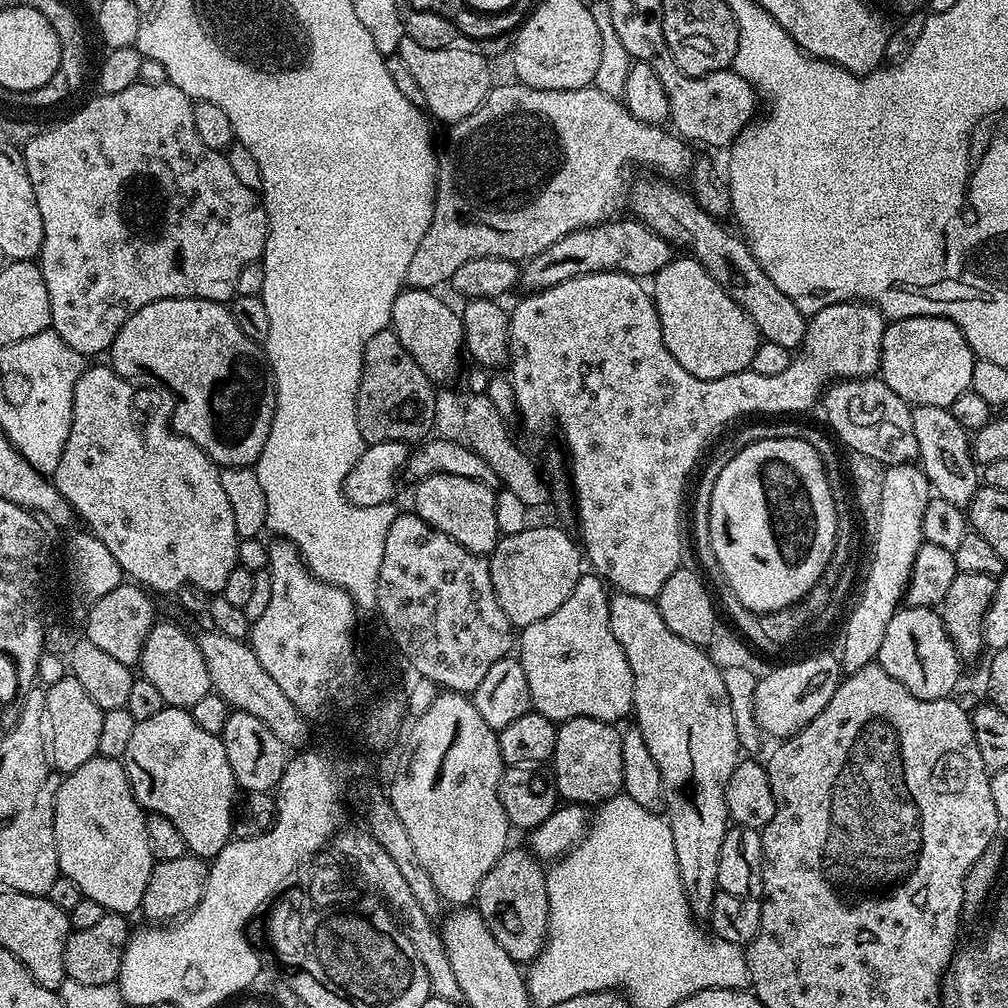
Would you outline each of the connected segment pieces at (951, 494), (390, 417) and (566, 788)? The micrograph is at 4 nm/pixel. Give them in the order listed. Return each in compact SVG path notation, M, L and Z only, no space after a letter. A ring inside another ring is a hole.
M915 405L912 408L914 438L918 442L919 467L924 470L931 491L954 506L967 509L977 488L981 487L982 476L972 459L972 442L969 432L954 418L952 411L938 406Z
M384 327L366 342L364 369L356 395L358 430L365 445L393 440L412 446L433 431L434 404L437 389L414 358L398 342L391 327Z
M585 716L570 718L557 727L550 767L553 776L551 779L561 801L599 806L604 801L623 793L620 733L621 729L615 723Z

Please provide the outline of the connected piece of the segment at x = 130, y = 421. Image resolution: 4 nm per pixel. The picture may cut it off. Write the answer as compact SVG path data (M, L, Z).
M107 363L85 367L84 373L78 378L74 386L74 406L72 407L72 421L70 422L70 434L66 438L66 446L62 450L62 458L58 458L58 466L54 473L54 483L57 490L70 502L73 513L85 520L87 527L93 536L97 536L114 554L114 562L123 570L129 581L135 582L145 590L156 592L168 592L175 594L179 588L187 584L202 586L209 594L223 593L226 586L226 578L230 578L230 570L238 567L237 556L241 539L234 530L234 510L230 510L230 501L222 491L220 481L220 468L210 457L194 442L190 442L179 432L175 431L170 423L174 397L171 392L161 390L156 386L141 386L139 383L123 380L119 374Z

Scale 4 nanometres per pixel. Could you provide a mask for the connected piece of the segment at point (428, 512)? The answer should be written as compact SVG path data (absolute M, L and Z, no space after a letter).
M434 474L419 481L416 488L415 515L434 526L442 534L454 538L458 546L470 550L475 556L487 557L501 537L495 514L496 492L482 482L458 478L454 474Z

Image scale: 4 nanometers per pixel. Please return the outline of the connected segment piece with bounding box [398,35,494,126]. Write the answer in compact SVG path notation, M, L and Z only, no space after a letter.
M404 35L401 38L398 55L402 62L406 62L410 75L418 82L418 87L424 91L427 111L433 112L438 119L445 120L445 125L448 126L474 114L474 110L482 106L494 84L492 72L488 69L490 60L482 54L458 48L426 50Z

